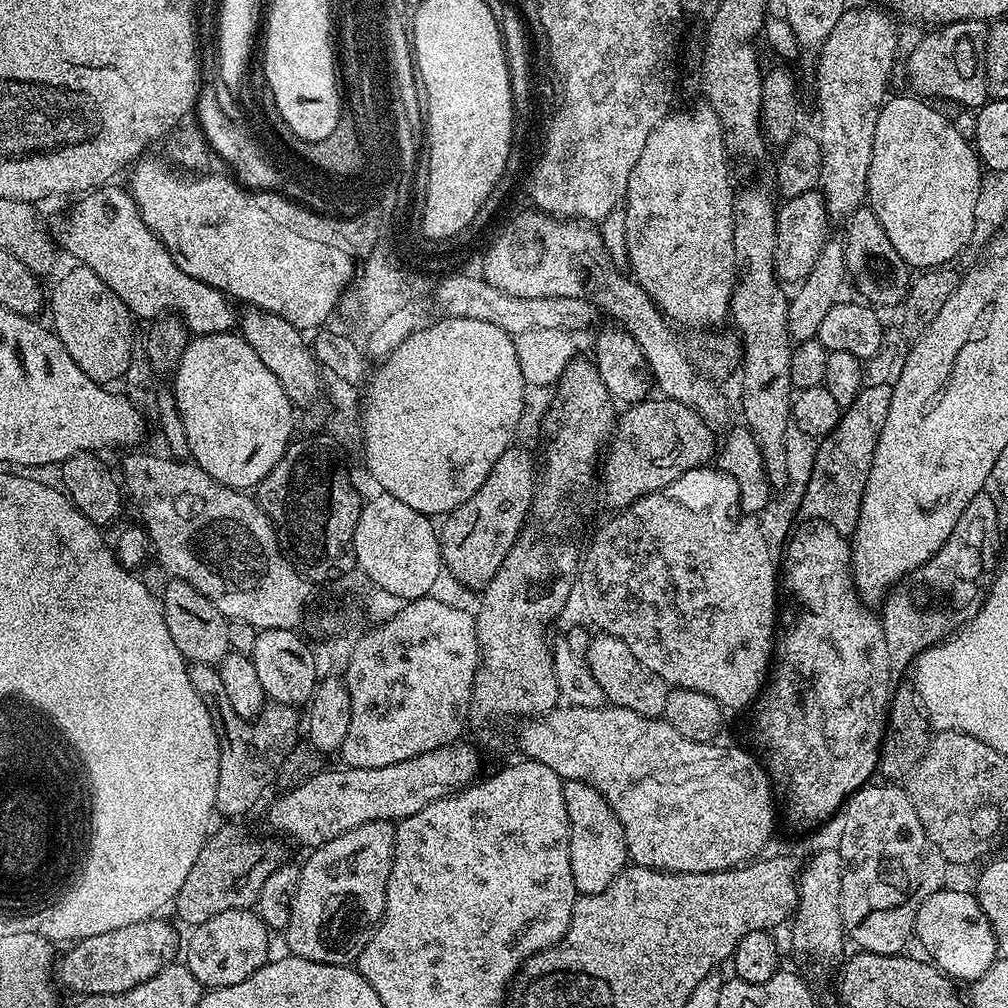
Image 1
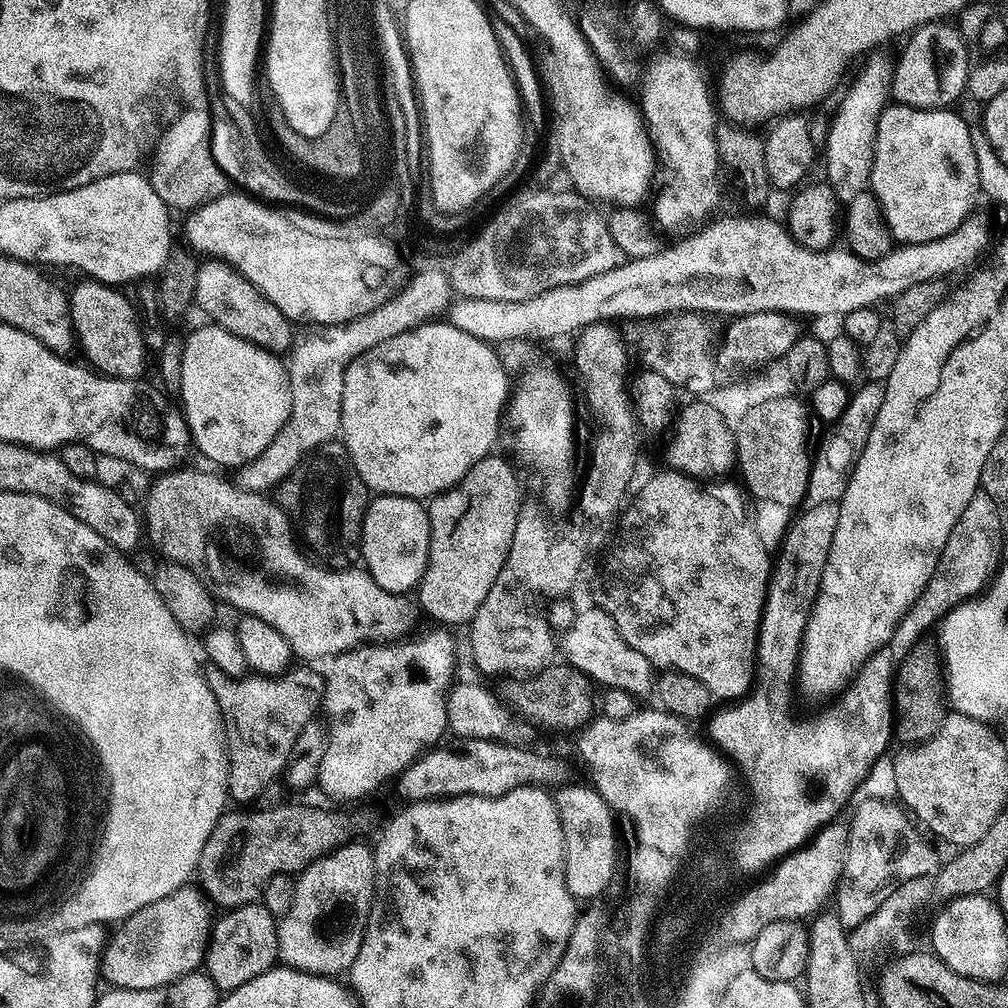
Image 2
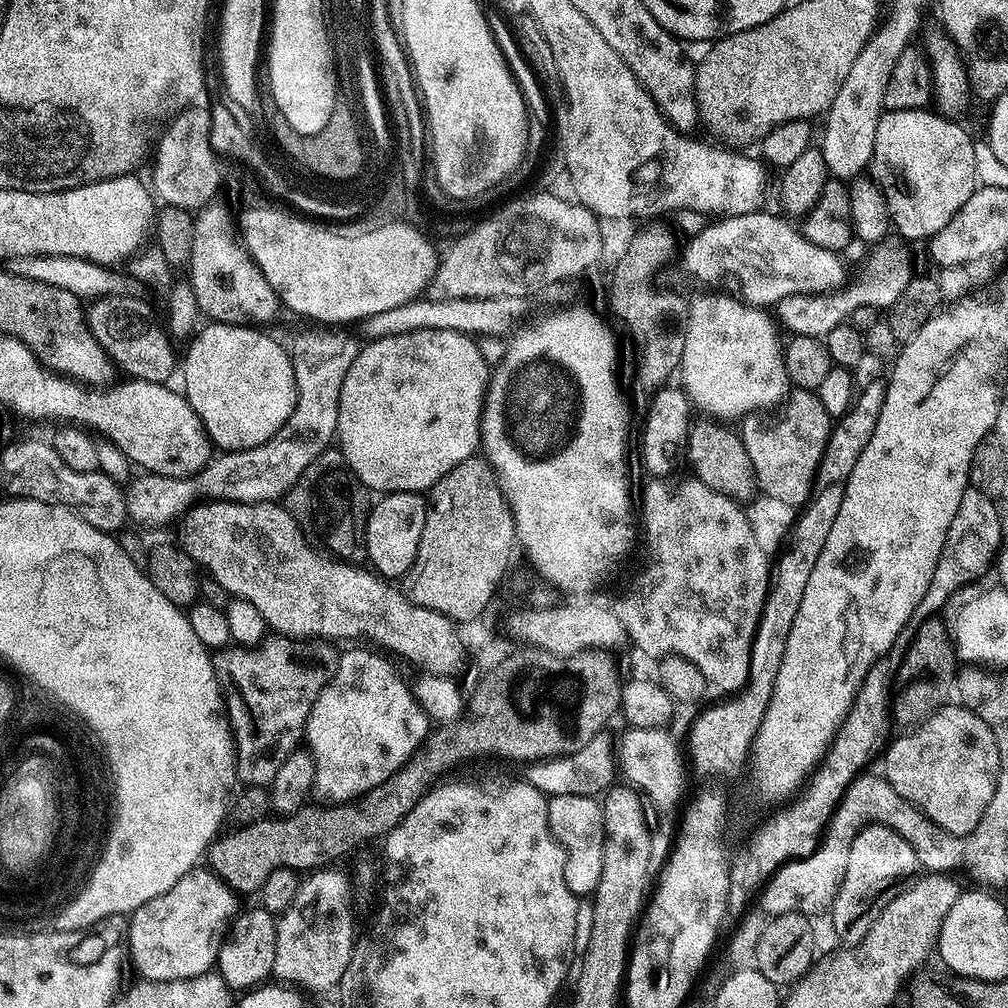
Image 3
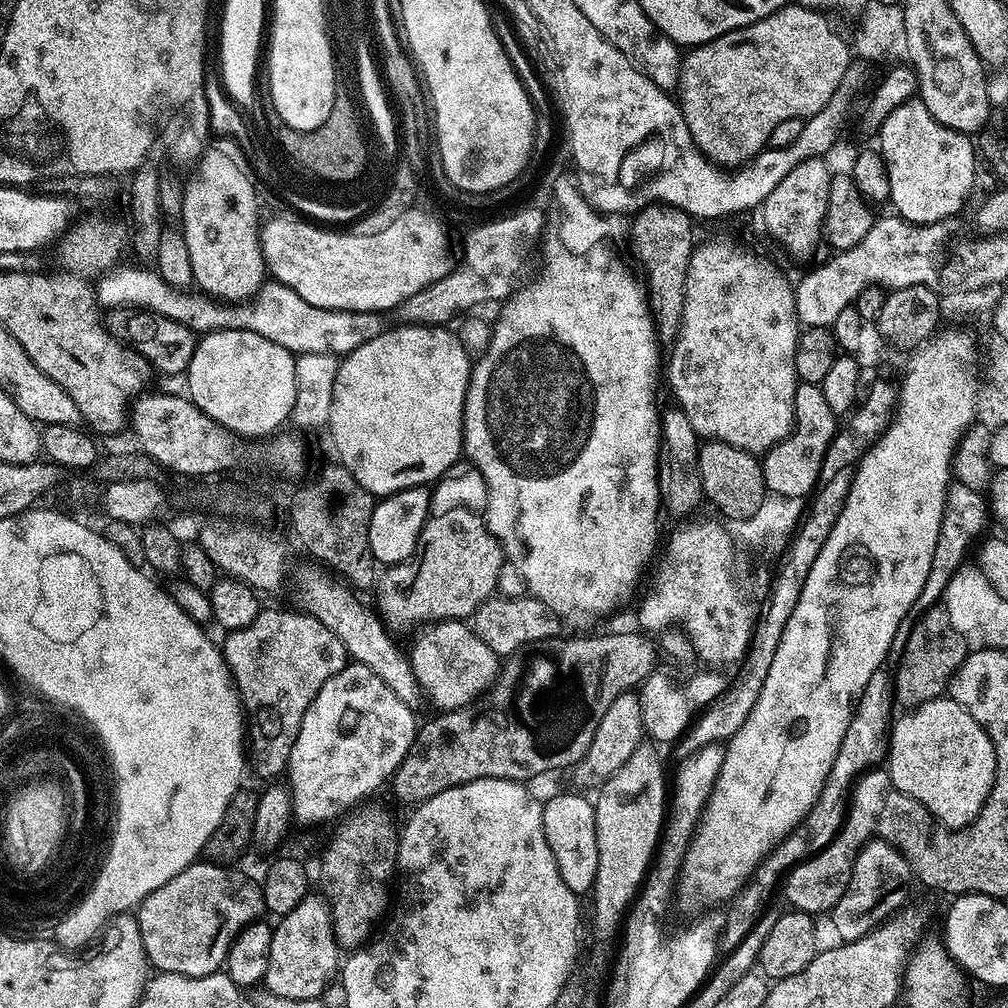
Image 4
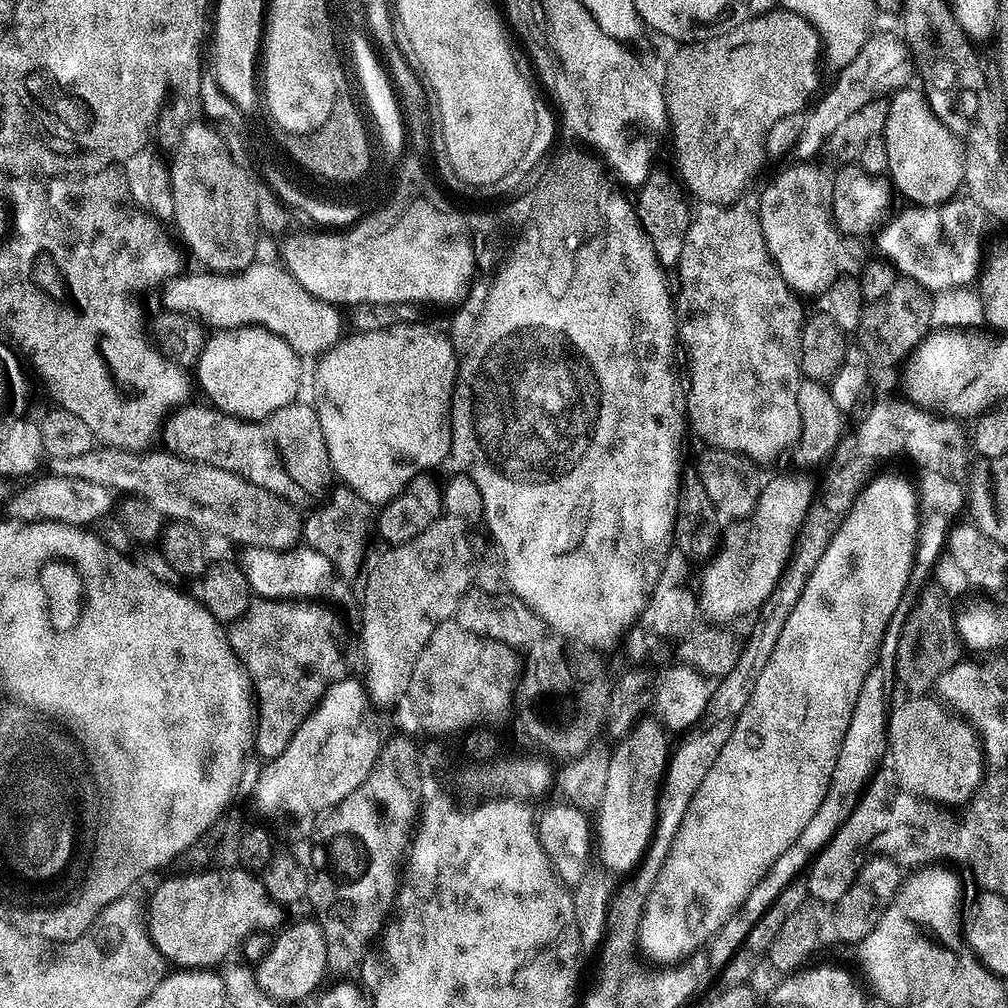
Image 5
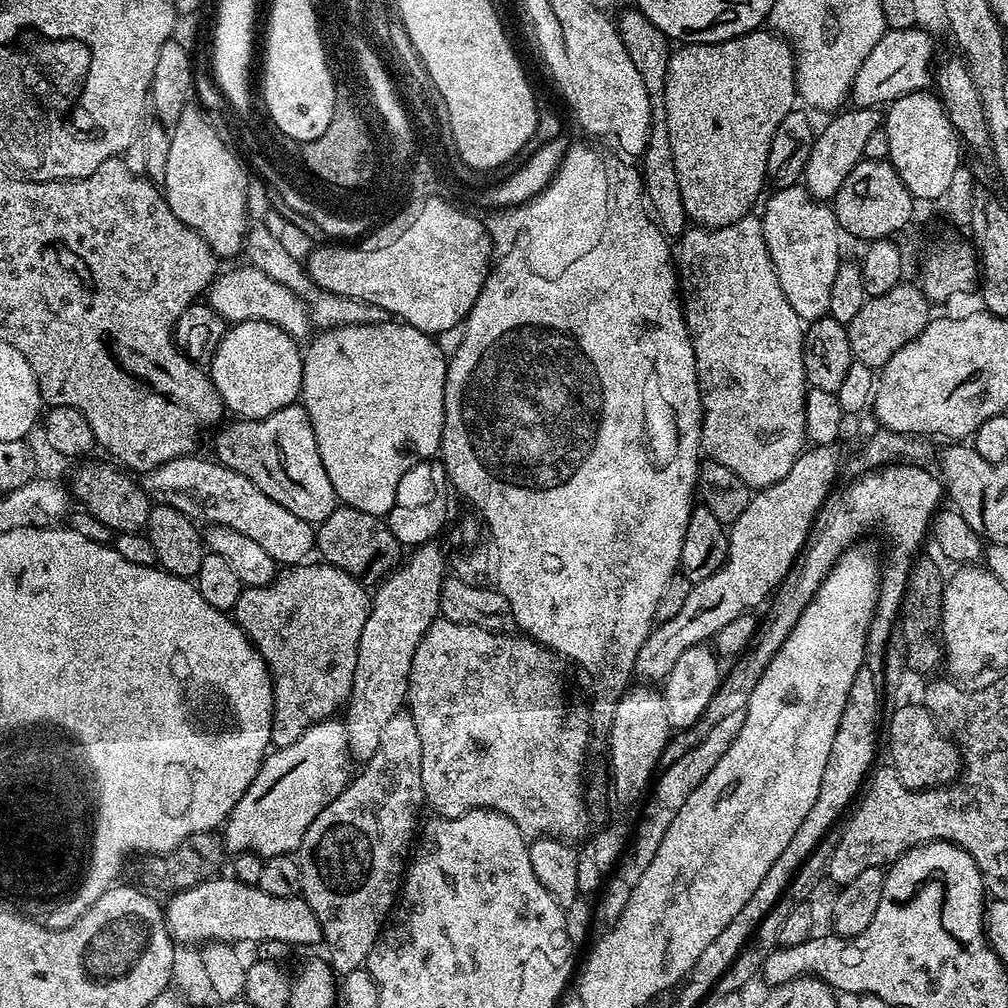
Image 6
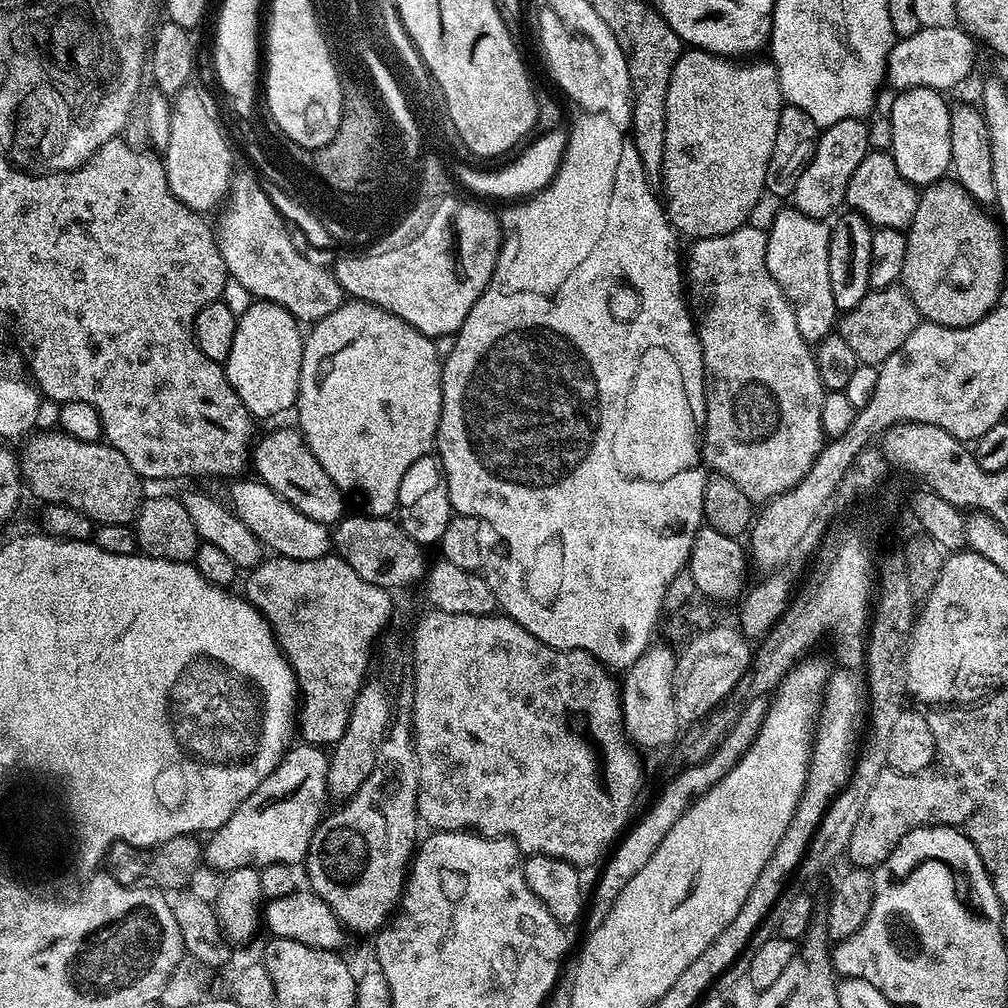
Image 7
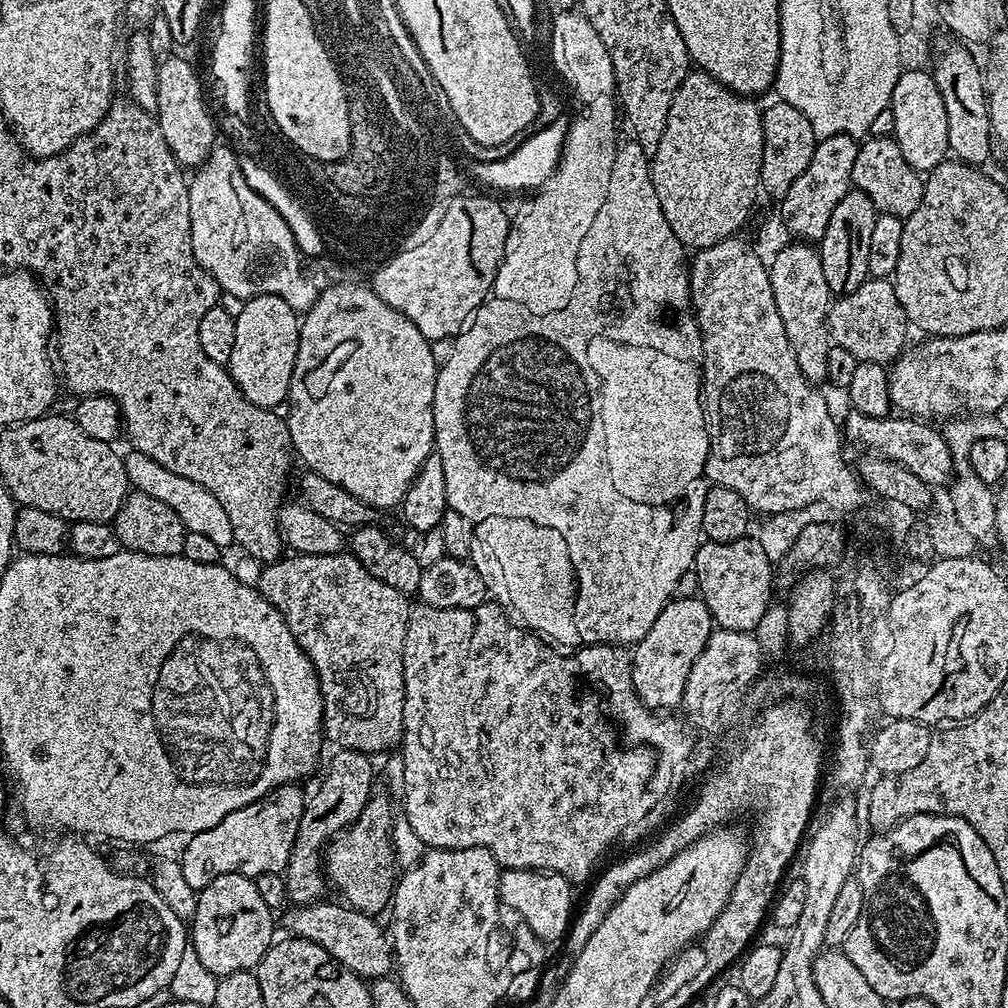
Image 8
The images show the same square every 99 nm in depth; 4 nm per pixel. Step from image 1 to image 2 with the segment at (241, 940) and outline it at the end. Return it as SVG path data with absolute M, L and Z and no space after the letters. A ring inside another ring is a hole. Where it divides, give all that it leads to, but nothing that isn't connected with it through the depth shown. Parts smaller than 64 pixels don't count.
M262 902L242 905L222 914L213 923L209 936L208 948L205 952L205 973L215 982L219 991L232 991L250 982L278 960L277 919L266 910Z

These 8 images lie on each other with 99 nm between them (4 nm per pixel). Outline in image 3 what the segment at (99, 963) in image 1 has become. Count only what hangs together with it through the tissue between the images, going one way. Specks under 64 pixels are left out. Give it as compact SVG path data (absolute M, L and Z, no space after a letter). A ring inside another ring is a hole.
M208 866L191 868L166 894L158 894L158 898L150 898L136 911L131 913L128 922L128 939L126 952L130 964L136 967L137 977L145 980L189 980L213 971L219 958L219 950L228 935L229 925L237 915L237 893Z

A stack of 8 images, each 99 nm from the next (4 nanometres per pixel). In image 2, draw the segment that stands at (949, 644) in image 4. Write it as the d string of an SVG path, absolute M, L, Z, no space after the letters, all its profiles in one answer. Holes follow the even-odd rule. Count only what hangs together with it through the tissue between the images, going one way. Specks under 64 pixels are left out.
M931 639L919 640L899 661L894 677L894 736L904 746L923 744L940 728L946 715L942 657Z

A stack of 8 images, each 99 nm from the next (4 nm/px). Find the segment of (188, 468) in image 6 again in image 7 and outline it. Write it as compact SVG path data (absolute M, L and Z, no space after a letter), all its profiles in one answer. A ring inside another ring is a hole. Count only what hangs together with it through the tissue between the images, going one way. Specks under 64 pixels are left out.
M235 479L228 492L228 504L231 510L247 528L259 538L275 555L294 558L296 561L313 561L331 553L331 529L312 518L307 518L300 510L294 509L280 495L259 480Z

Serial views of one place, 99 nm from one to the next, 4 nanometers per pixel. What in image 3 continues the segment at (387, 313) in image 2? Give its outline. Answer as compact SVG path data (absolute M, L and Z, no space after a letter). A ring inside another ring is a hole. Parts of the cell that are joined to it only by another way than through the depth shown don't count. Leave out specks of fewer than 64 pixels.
M308 326L305 332L300 332L290 343L290 355L294 366L294 382L296 383L296 405L283 426L262 446L254 446L241 452L220 452L215 458L204 465L204 469L194 476L175 479L172 476L143 473L134 481L126 494L126 506L129 519L148 526L160 526L170 520L179 519L200 497L213 500L233 500L243 504L267 504L279 501L298 482L302 470L316 463L323 452L329 451L330 445L336 440L338 426L338 402L342 382L346 378L346 370L358 358L362 340L351 336L348 330L336 326Z

